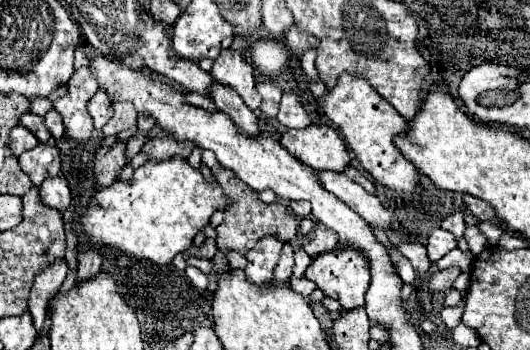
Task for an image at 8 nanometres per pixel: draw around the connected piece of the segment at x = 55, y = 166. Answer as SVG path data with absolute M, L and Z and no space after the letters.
M37 145L19 155L21 169L29 175L33 185L41 185L49 177L59 175L59 149L55 145Z

